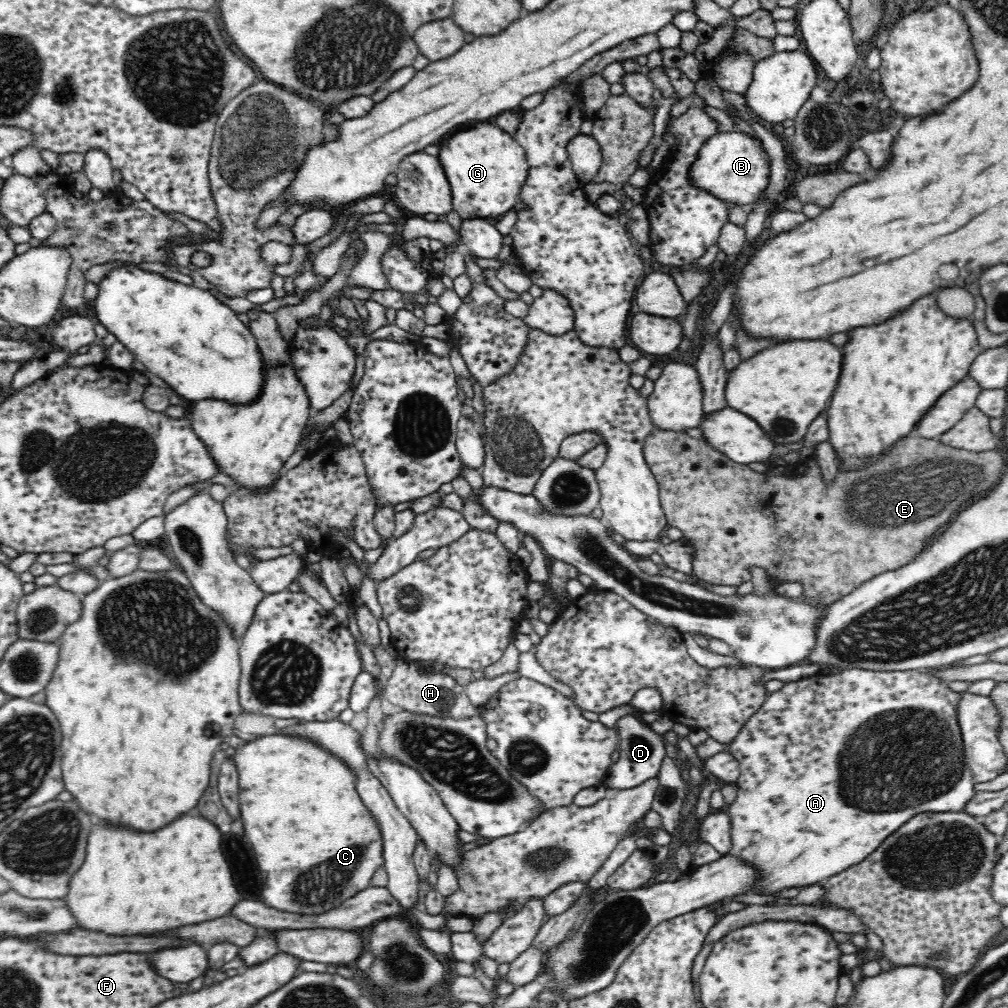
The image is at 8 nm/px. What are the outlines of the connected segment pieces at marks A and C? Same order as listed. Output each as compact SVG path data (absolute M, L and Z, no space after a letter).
M844 669L837 675L818 673L798 681L784 682L784 686L778 692L767 694L762 706L740 728L740 734L734 738L734 742L730 742L730 751L739 762L740 776L735 782L738 797L728 806L728 816L732 823L732 842L730 852L726 855L740 857L760 873L750 890L758 894L774 895L780 890L821 883L870 856L883 840L894 834L895 830L906 824L914 815L963 811L976 791L974 791L972 771L966 762L963 736L956 715L956 708L962 695L951 690L948 682L925 671L862 669Z
M278 733L264 735L242 744L242 746L239 746L235 750L233 761L238 769L242 822L244 822L246 836L248 836L248 840L252 842L258 868L260 868L260 872L264 874L266 888L262 890L262 894L264 894L268 906L272 906L272 908L276 908L276 910L292 912L292 914L318 916L319 914L336 908L345 900L348 900L348 898L353 897L357 892L368 887L370 879L376 874L376 869L384 863L382 831L380 831L378 821L374 820L370 809L364 806L364 802L360 800L360 796L358 796L358 792L356 792L356 773L354 773L350 767L346 766L342 759L336 758L334 754L326 751L326 749L322 748L318 743L314 743L314 741L310 741L310 739Z

